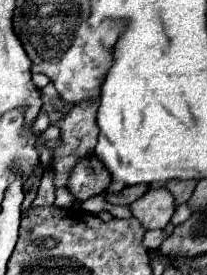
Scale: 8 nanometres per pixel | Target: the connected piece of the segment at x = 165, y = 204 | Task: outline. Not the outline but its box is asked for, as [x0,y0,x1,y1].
[131,187,175,229]

